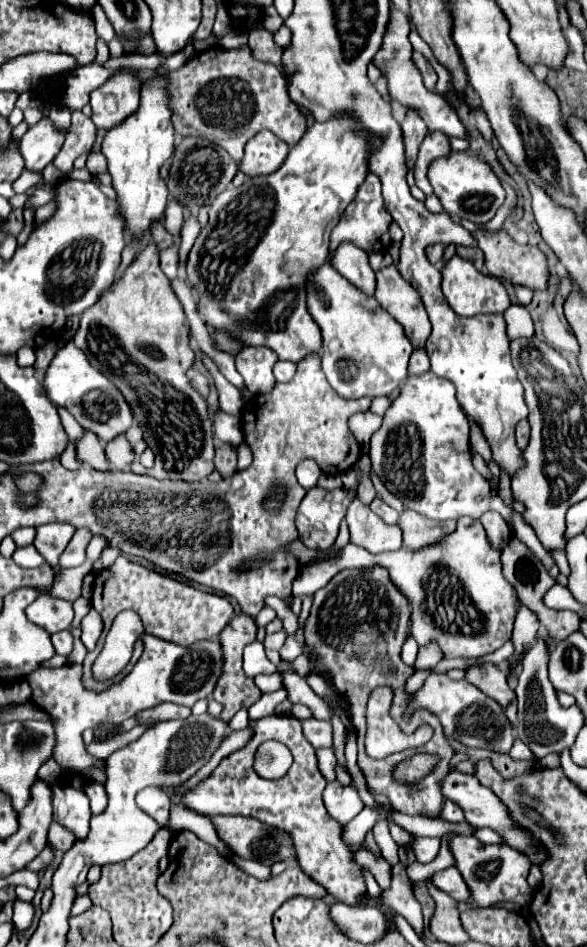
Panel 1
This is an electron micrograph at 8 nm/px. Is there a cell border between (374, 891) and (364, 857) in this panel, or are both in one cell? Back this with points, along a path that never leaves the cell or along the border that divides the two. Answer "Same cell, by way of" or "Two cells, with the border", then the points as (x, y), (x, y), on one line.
Two cells, with the border (363, 867), (367, 868), (367, 870), (369, 870), (369, 872), (373, 874), (373, 878), (377, 880), (377, 884), (379, 884), (381, 890), (383, 891)

